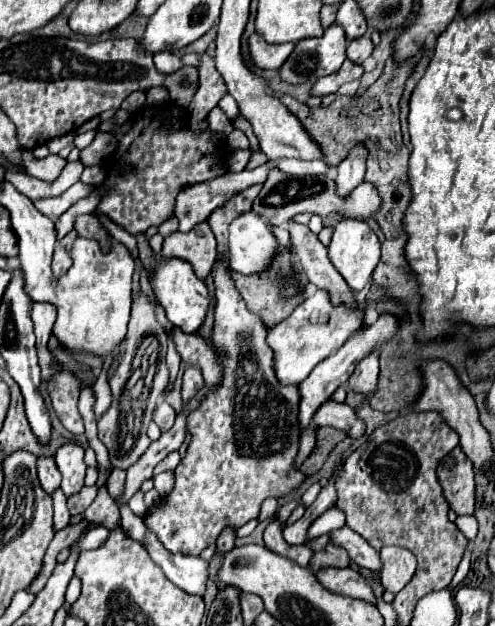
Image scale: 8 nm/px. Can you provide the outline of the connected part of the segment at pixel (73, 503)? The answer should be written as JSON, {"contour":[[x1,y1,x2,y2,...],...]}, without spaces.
{"contour":[[83,487,77,495,73,495,73,497,67,499,69,513,71,515,81,515,93,503,95,495,97,495,97,487]]}

